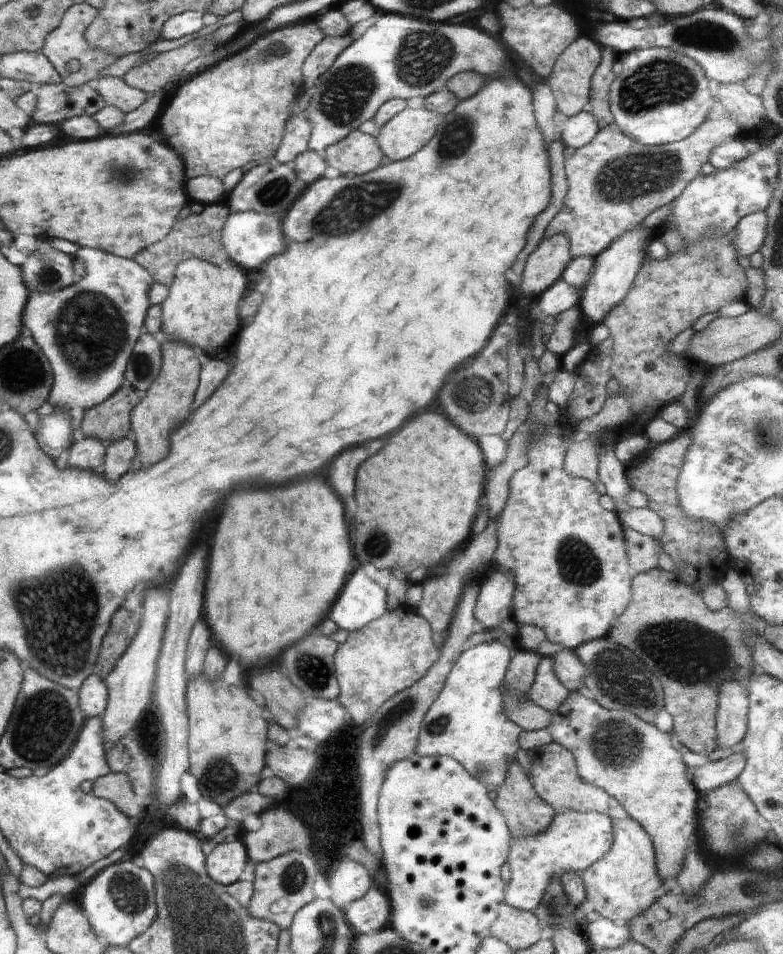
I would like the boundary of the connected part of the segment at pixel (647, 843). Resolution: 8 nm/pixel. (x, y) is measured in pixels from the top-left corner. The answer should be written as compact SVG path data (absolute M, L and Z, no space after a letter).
M629 815L624 818L612 816L611 821L614 840L610 850L581 877L594 910L612 922L627 924L660 896L656 892L663 882L656 870L655 850L648 833Z

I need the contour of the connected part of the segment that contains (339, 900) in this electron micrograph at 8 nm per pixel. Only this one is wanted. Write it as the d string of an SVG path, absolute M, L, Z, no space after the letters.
M340 860L338 866L332 870L332 874L326 877L326 883L330 886L330 900L338 908L346 908L355 900L360 900L373 885L370 873L354 860Z

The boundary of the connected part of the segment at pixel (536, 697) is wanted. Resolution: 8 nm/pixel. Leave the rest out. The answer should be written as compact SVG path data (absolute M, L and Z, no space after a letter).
M542 656L537 666L534 682L530 687L530 699L534 704L548 712L558 710L570 696L564 685L554 674L554 660L551 656Z

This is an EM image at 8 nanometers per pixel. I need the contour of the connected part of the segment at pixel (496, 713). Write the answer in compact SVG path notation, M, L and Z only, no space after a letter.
M499 640L482 642L481 645L464 650L454 661L440 694L426 712L419 728L416 754L423 757L447 756L459 762L478 782L500 786L507 776L508 760L515 758L519 748L518 736L522 728L508 720L504 714L504 678L510 664L512 650Z

